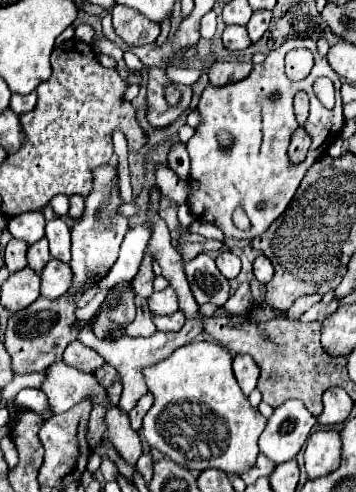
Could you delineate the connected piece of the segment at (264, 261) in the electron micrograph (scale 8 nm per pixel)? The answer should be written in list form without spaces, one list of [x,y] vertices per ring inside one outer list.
[[[264,255],[256,257],[256,261],[254,261],[254,275],[256,275],[256,279],[260,283],[268,283],[272,279],[274,269],[272,269],[272,263],[270,263],[268,257],[264,257]]]

